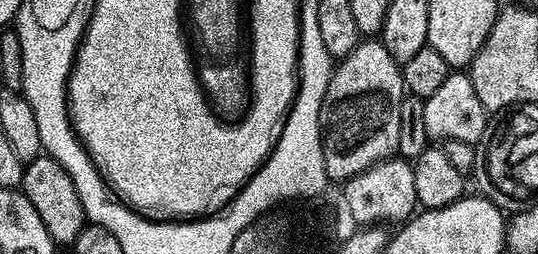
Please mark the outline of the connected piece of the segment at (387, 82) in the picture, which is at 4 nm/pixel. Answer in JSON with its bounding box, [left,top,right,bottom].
[320,38,406,182]

